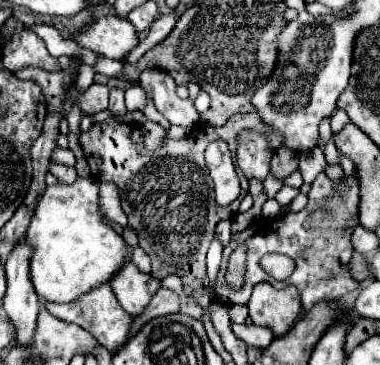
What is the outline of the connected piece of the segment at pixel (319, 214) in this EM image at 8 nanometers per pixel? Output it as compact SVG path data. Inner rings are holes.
M357 168L353 172L351 178L341 178L341 180L329 180L325 172L317 174L317 178L311 184L311 190L307 194L309 202L307 206L297 212L297 214L287 214L283 218L261 218L261 224L253 224L247 230L235 234L231 238L231 242L225 246L223 250L223 262L217 274L217 284L215 284L215 296L221 304L229 306L229 304L241 304L245 306L249 302L251 290L255 284L259 282L269 282L273 286L281 284L277 280L273 280L259 264L261 256L267 252L279 252L283 256L289 256L295 260L295 272L289 278L289 284L297 286L299 294L301 294L301 302L303 308L309 310L315 302L319 300L333 300L333 298L341 298L347 292L355 290L359 286L357 280L353 280L353 276L349 274L349 260L353 256L353 244L351 244L351 230L355 226L359 226L359 174ZM239 242L245 242L249 246L247 252L247 272L245 272L245 286L241 290L233 290L225 284L225 270L227 270L227 260L231 256L231 252L235 250L235 246Z

